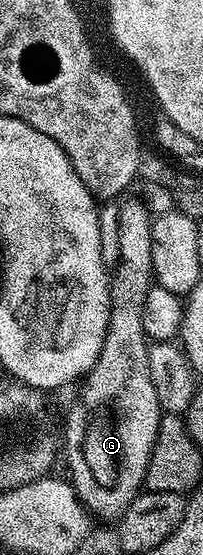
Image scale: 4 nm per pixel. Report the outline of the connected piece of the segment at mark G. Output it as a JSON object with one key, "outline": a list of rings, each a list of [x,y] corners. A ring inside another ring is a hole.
{"outline":[[[144,202],[131,203],[122,214],[120,222],[120,255],[115,262],[115,274],[109,285],[111,313],[107,337],[103,349],[97,358],[97,364],[85,376],[80,384],[81,392],[69,411],[69,420],[63,431],[63,459],[69,462],[69,475],[73,488],[76,489],[81,504],[89,510],[90,516],[101,519],[120,521],[125,518],[130,506],[137,499],[145,485],[145,474],[149,458],[159,433],[163,414],[155,384],[151,381],[151,368],[148,365],[148,353],[151,346],[143,327],[143,311],[147,302],[148,291],[155,286],[153,262],[151,261],[151,229],[153,219]]]}

